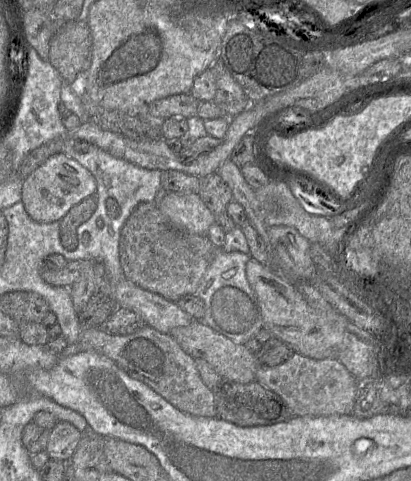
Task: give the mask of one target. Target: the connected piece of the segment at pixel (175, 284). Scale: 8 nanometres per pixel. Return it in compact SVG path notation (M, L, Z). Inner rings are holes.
M142 202L133 210L121 230L119 241L120 264L125 278L172 302L186 295L196 295L215 250L207 236L175 228L155 202Z

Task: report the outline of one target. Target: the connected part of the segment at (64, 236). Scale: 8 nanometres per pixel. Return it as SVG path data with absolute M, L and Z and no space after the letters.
M96 194L75 205L60 219L61 240L63 245L74 250L77 246L77 227L91 218L97 208Z

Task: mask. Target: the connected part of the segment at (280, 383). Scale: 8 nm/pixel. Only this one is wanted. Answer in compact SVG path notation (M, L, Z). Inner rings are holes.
M293 353L288 360L274 367L259 366L256 382L276 393L294 416L331 416L353 414L358 391L358 381L337 359L315 360L298 353Z

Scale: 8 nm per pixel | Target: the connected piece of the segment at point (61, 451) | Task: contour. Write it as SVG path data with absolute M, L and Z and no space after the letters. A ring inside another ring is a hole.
M57 421L51 429L46 451L50 459L67 462L74 454L83 433L66 421Z

